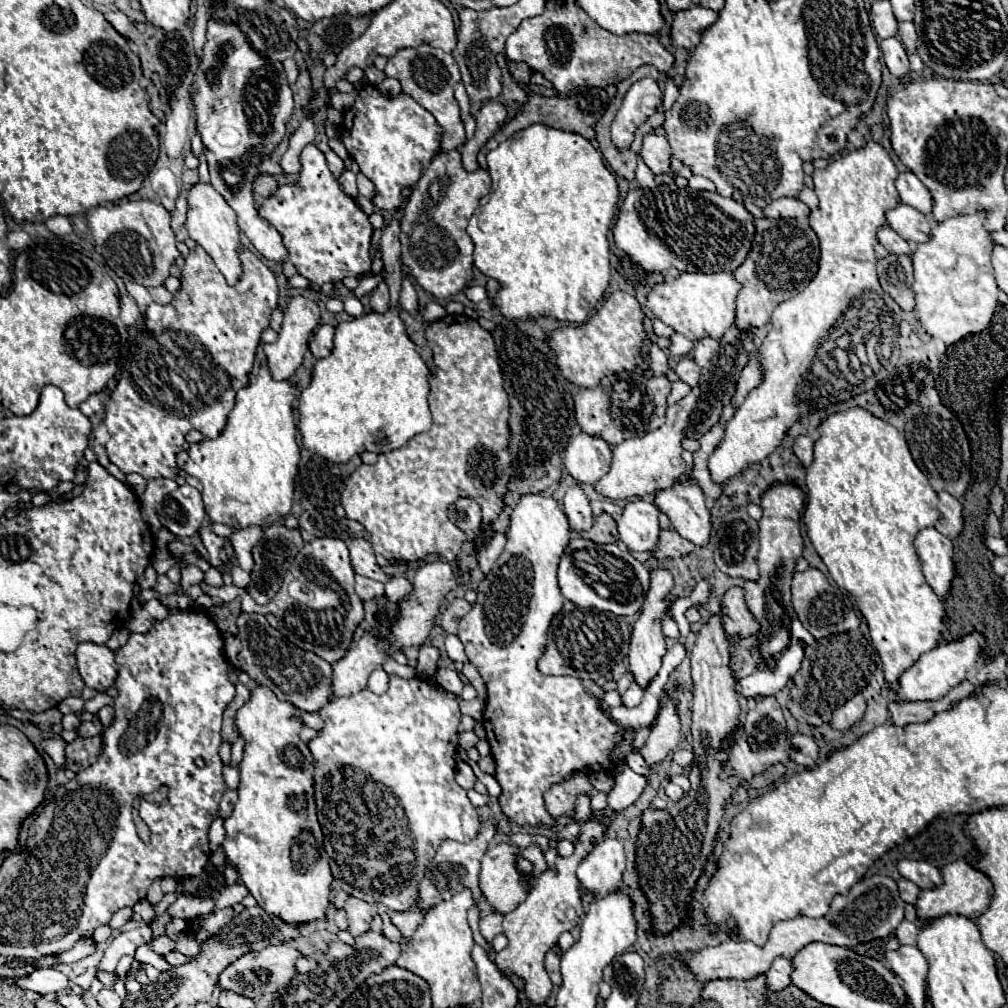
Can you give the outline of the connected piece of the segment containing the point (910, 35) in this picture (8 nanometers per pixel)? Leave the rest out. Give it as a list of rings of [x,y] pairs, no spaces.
[[[904,21],[904,23],[898,23],[898,37],[900,41],[904,43],[904,47],[914,53],[916,51],[916,29],[914,29],[914,23],[912,21]]]

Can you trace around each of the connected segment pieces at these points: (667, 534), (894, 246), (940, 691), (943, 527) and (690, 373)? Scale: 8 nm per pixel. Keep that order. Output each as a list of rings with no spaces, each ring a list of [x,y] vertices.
[[[660,531],[660,539],[658,539],[652,555],[656,559],[664,559],[664,557],[670,559],[670,557],[682,557],[682,555],[690,553],[692,549],[694,549],[694,543],[680,537],[676,531]]]
[[[882,225],[882,227],[878,229],[876,237],[878,237],[878,243],[880,243],[888,253],[896,253],[896,255],[908,253],[908,255],[910,255],[908,243],[906,243],[896,231],[892,231],[888,225]]]
[[[972,633],[972,635],[966,635],[962,641],[942,643],[936,649],[924,653],[898,679],[896,699],[898,701],[936,701],[936,699],[944,697],[952,687],[956,687],[966,677],[968,669],[976,665],[976,661],[980,659],[982,645],[984,645],[984,637],[980,633]]]
[[[940,491],[938,499],[940,499],[938,511],[940,511],[942,519],[936,521],[934,529],[940,531],[942,535],[950,537],[950,539],[956,539],[958,533],[962,531],[962,505],[956,497],[952,497],[946,491]]]
[[[682,357],[682,359],[676,363],[674,371],[676,371],[678,379],[684,381],[684,383],[694,383],[694,385],[698,383],[700,371],[698,371],[698,365],[696,365],[690,357]]]

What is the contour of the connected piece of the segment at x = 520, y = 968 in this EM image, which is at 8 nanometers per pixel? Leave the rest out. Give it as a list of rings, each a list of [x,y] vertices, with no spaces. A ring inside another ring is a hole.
[[[608,815],[588,819],[580,829],[578,841],[574,843],[574,853],[570,857],[558,855],[556,869],[546,869],[534,881],[526,901],[520,903],[508,915],[504,915],[502,927],[504,927],[504,935],[508,937],[508,947],[504,951],[496,953],[494,963],[504,973],[516,973],[516,975],[524,977],[526,989],[524,989],[524,993],[518,995],[518,999],[524,1007],[528,1007],[530,1003],[534,1003],[534,1005],[544,1003],[546,997],[552,991],[552,981],[548,979],[548,975],[544,971],[544,955],[546,955],[546,951],[550,951],[558,943],[558,937],[564,931],[572,931],[580,923],[580,917],[582,917],[582,901],[580,901],[582,889],[580,889],[580,881],[576,877],[576,867],[592,851],[592,847],[600,839],[604,839],[604,829],[608,827],[608,823],[610,823]]]

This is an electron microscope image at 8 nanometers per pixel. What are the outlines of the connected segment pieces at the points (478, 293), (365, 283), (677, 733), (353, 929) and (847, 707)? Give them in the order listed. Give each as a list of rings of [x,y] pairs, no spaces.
[[[470,285],[465,290],[467,298],[474,303],[480,303],[488,299],[487,290],[479,285]]]
[[[378,273],[378,277],[366,277],[366,279],[362,279],[356,289],[353,290],[354,295],[360,298],[362,295],[369,294],[370,291],[374,291],[374,289],[378,287],[378,283],[380,283],[382,279],[384,279],[382,273]]]
[[[670,691],[660,693],[660,713],[656,717],[656,725],[650,727],[650,735],[646,743],[640,749],[636,749],[636,753],[644,757],[650,769],[654,769],[656,763],[662,763],[682,739],[682,723],[680,723],[678,705],[680,701],[670,697]]]
[[[348,897],[344,905],[346,917],[348,917],[348,931],[352,937],[358,937],[370,929],[370,921],[376,915],[376,909],[370,903],[364,903],[362,899]]]
[[[854,695],[848,703],[844,703],[842,707],[838,707],[832,715],[832,723],[830,727],[836,731],[846,731],[850,729],[854,723],[858,723],[864,717],[864,709],[866,709],[866,701],[862,695]]]

